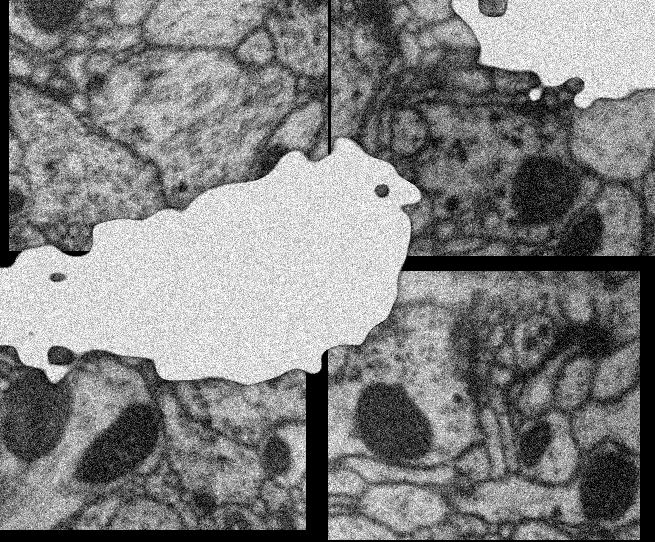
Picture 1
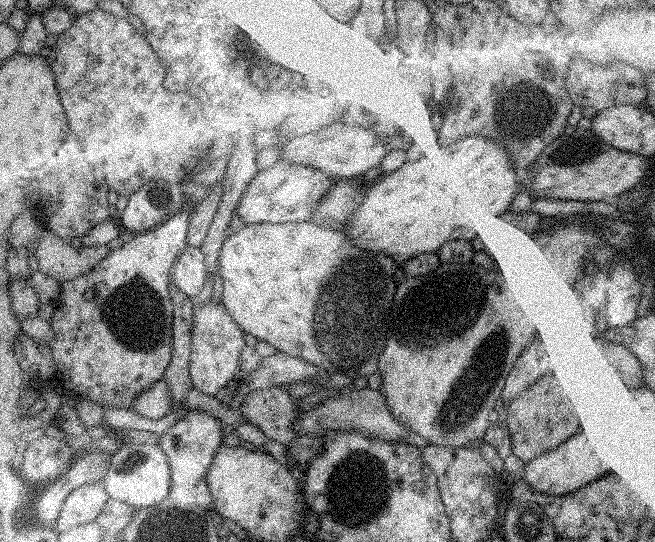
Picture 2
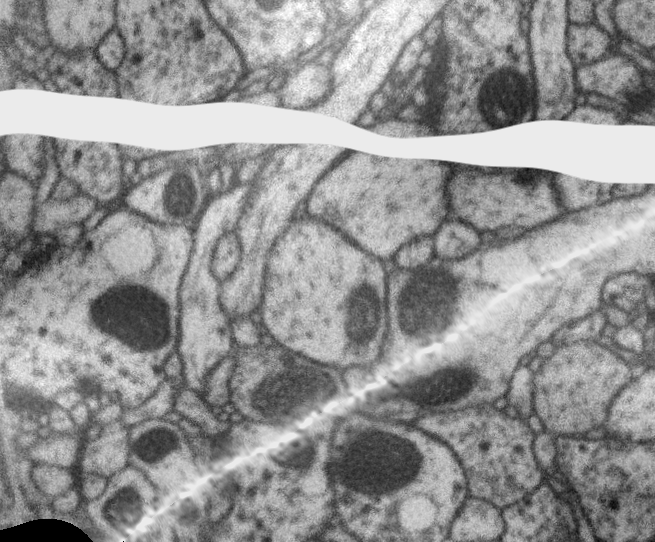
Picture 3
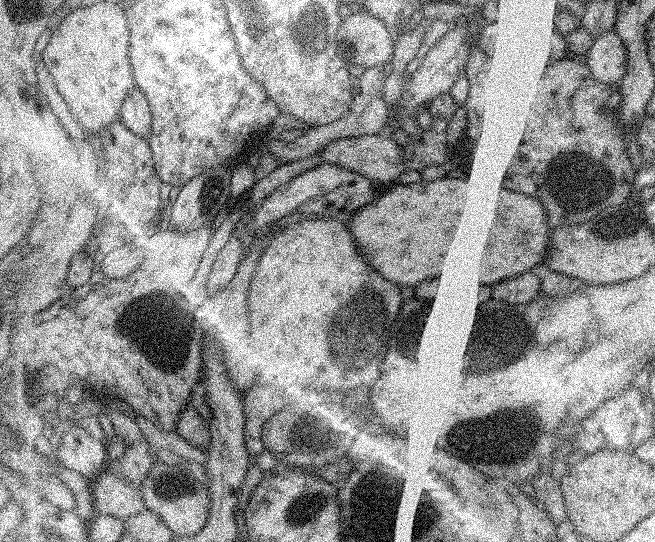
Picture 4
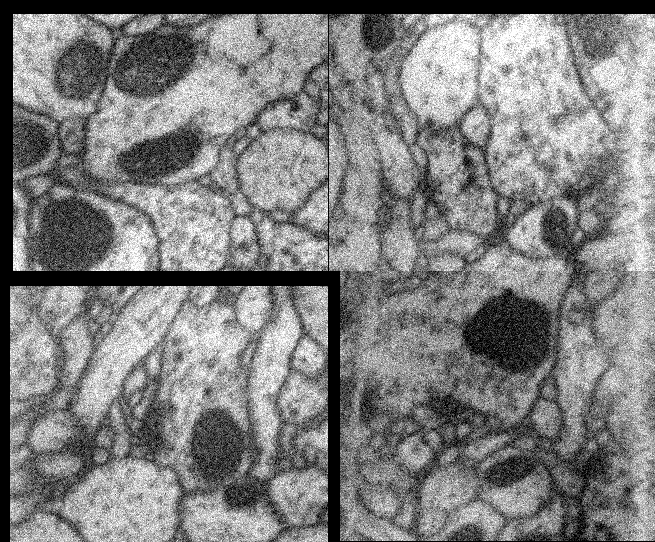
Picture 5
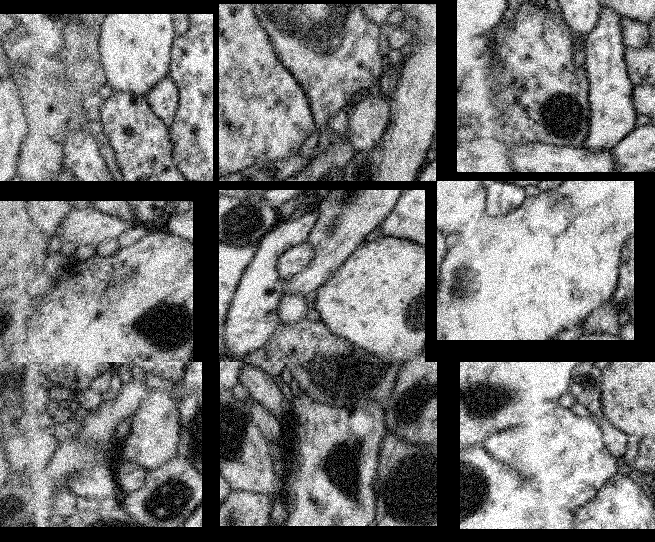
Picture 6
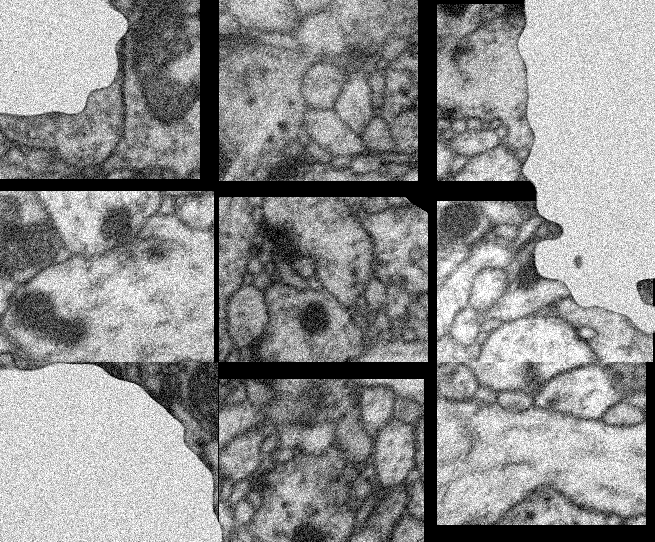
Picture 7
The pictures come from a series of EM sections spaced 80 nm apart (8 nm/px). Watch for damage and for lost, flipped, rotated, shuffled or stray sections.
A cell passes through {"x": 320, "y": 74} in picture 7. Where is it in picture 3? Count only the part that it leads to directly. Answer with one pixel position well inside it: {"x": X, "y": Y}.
{"x": 15, "y": 199}

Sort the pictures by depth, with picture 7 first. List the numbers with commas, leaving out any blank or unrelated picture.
7, 6, 3, 5, 4, 1, 2

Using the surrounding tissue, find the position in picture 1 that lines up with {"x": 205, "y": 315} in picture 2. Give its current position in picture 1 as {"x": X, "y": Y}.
{"x": 388, "y": 494}

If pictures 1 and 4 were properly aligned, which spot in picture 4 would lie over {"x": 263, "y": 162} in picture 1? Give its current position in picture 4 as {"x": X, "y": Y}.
{"x": 208, "y": 177}

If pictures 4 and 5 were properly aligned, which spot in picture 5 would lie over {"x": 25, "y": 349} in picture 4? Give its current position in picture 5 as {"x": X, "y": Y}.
{"x": 369, "y": 361}

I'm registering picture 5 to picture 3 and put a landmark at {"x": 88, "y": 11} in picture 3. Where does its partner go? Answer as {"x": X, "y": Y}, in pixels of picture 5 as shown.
{"x": 452, "y": 77}

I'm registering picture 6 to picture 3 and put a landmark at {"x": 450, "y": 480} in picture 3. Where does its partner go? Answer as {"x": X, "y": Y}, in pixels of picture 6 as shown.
{"x": 515, "y": 505}

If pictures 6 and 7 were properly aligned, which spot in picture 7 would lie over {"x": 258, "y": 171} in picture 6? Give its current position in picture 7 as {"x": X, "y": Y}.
{"x": 46, "y": 154}

